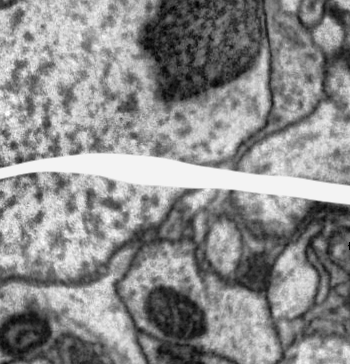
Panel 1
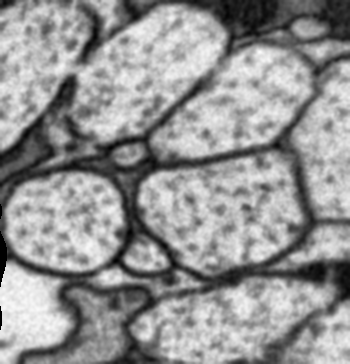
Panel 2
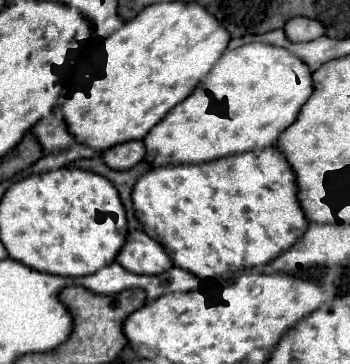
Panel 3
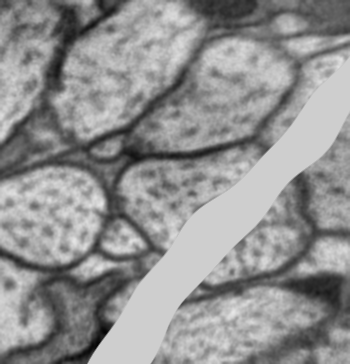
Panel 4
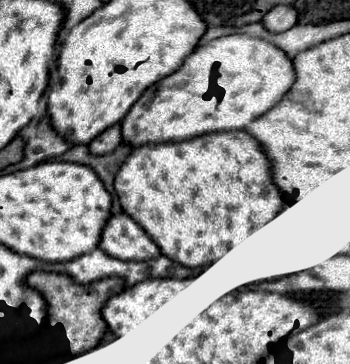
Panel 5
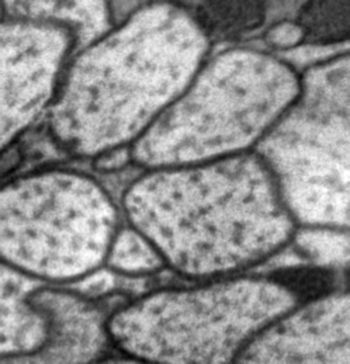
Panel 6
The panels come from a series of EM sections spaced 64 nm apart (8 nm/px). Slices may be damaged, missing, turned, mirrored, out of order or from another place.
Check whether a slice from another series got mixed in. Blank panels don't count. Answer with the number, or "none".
1

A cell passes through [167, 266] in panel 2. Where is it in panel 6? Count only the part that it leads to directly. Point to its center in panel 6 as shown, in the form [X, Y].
[130, 252]

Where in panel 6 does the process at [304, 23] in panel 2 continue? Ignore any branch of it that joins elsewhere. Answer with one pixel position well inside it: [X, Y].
[283, 35]

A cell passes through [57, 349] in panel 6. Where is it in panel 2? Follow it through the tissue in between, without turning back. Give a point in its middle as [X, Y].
[104, 339]

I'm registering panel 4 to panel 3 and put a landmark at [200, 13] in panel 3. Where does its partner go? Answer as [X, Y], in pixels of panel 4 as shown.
[185, 0]

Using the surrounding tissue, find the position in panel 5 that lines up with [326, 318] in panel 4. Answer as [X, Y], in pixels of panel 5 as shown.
[321, 321]

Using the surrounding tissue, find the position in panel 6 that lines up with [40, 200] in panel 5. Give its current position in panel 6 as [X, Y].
[49, 215]

